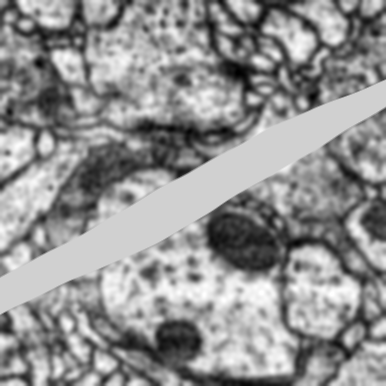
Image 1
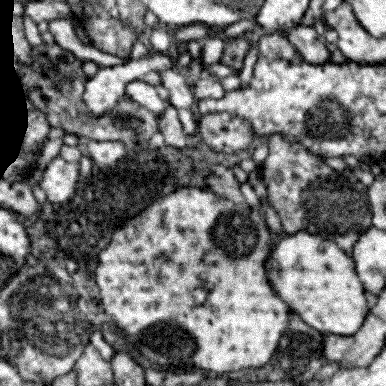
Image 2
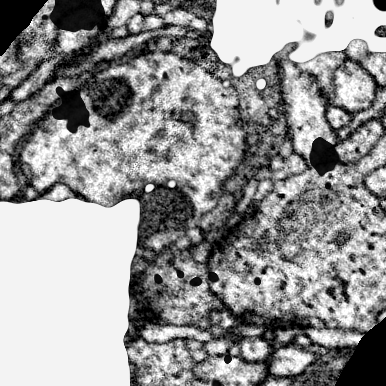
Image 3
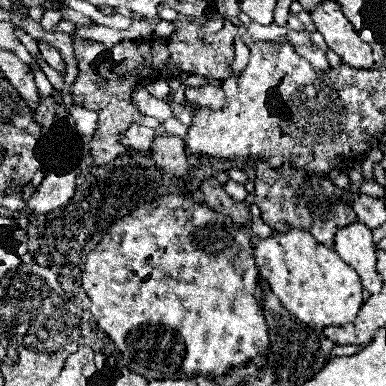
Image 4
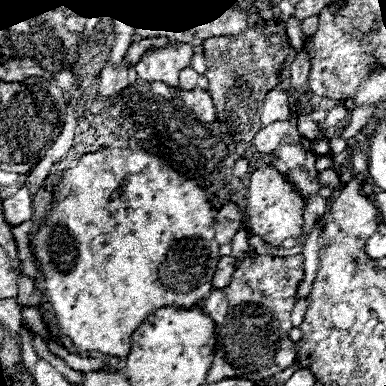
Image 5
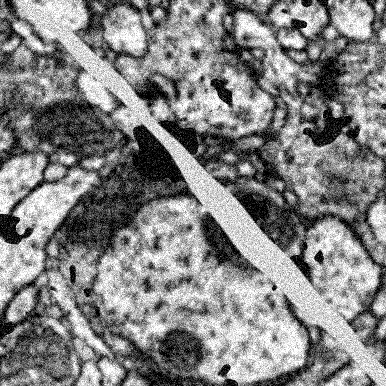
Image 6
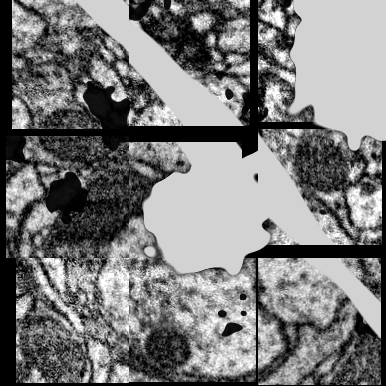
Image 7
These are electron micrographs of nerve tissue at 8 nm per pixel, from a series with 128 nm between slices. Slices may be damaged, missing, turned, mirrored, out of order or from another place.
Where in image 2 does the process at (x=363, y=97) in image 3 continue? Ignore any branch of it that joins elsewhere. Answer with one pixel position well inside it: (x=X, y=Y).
(x=60, y=179)

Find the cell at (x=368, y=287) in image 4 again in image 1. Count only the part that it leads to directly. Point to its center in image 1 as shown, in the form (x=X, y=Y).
(x=378, y=232)

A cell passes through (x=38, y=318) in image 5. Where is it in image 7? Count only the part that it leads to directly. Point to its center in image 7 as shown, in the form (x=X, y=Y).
(x=315, y=347)

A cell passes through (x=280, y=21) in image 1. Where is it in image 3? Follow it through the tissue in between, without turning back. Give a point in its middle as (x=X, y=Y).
(x=240, y=377)

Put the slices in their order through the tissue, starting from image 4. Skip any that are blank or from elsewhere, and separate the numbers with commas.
4, 2, 5, 7, 6, 1, 3

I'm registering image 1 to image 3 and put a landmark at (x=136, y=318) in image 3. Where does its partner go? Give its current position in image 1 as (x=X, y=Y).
(x=339, y=187)

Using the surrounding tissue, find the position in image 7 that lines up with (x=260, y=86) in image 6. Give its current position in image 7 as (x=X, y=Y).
(x=237, y=72)

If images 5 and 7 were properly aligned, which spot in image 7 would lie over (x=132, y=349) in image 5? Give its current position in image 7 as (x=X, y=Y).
(x=274, y=314)

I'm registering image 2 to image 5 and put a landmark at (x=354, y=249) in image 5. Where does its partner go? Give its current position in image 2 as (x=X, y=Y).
(x=294, y=73)

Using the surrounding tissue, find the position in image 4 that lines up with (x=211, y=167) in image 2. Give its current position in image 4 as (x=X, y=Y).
(x=196, y=168)

